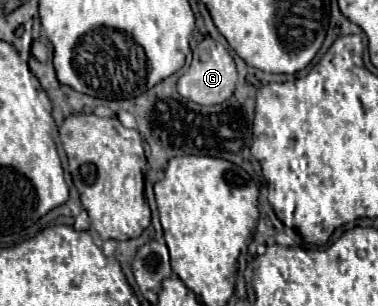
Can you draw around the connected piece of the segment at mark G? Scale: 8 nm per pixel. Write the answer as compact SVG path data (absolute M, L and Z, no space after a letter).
M208 36L196 46L188 72L178 78L178 94L192 98L192 102L216 104L216 102L228 100L234 94L236 80L238 80L238 74L236 74L234 58L228 54L228 50L220 42L216 42Z

